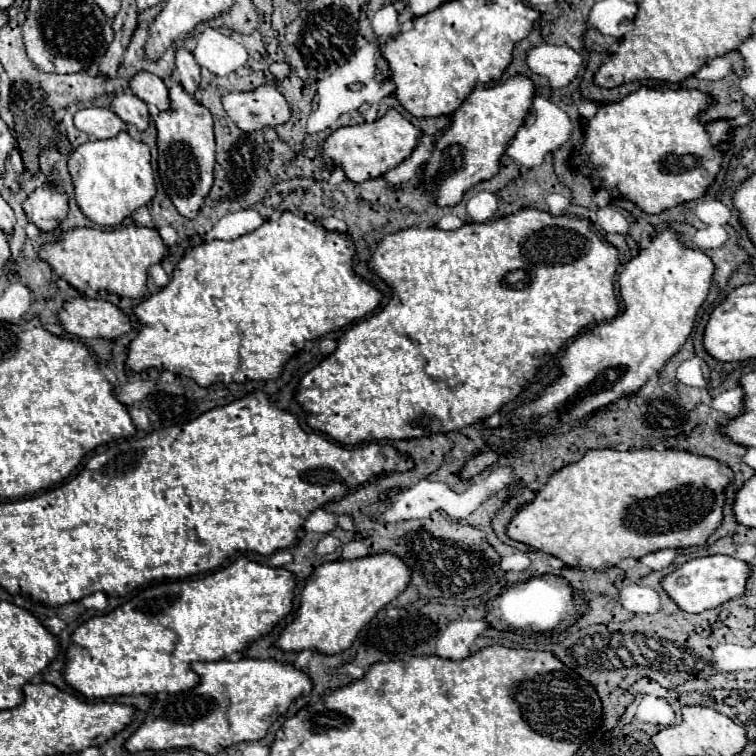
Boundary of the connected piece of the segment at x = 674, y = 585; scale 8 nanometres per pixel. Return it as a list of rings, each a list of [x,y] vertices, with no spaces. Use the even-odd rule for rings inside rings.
[[[709,555],[709,557],[697,557],[675,571],[671,571],[667,577],[663,577],[661,587],[663,591],[675,601],[675,605],[687,613],[703,613],[707,609],[719,607],[721,603],[743,595],[745,581],[749,577],[749,565],[745,561],[733,559],[729,555]]]

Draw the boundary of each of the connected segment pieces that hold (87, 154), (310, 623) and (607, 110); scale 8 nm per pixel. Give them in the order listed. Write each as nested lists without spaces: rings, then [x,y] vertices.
[[[121,131],[111,139],[87,141],[73,151],[69,159],[69,173],[75,185],[75,199],[79,209],[97,225],[115,227],[129,217],[137,207],[151,203],[155,195],[155,175],[151,167],[149,145],[133,139]]]
[[[391,553],[369,555],[355,561],[331,561],[317,567],[305,581],[299,609],[275,641],[281,651],[317,651],[335,655],[351,647],[357,633],[367,625],[379,609],[395,599],[409,583],[409,569]]]
[[[641,87],[619,103],[601,105],[597,115],[587,121],[585,143],[579,149],[581,155],[595,161],[595,171],[589,177],[619,191],[649,215],[703,197],[723,157],[697,119],[709,103],[711,99],[695,89]]]

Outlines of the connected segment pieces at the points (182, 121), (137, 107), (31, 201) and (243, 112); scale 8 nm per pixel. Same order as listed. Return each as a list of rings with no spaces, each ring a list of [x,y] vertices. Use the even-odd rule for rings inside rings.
[[[179,81],[169,87],[169,109],[155,117],[157,125],[157,147],[159,147],[159,177],[165,185],[177,211],[193,219],[201,209],[211,185],[215,165],[215,139],[213,139],[213,117],[207,107],[197,103]]]
[[[117,93],[111,97],[113,111],[125,121],[135,125],[139,131],[145,131],[149,125],[149,111],[147,105],[135,97],[133,93]]]
[[[57,183],[43,185],[25,199],[23,209],[29,221],[33,221],[41,231],[51,231],[67,217],[69,197]]]
[[[259,87],[247,93],[227,93],[223,109],[243,131],[257,131],[289,121],[289,105],[275,87]]]

